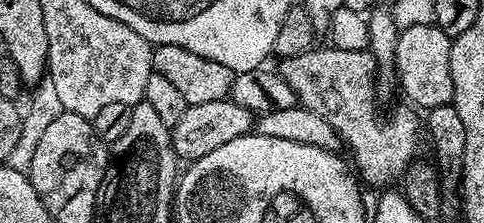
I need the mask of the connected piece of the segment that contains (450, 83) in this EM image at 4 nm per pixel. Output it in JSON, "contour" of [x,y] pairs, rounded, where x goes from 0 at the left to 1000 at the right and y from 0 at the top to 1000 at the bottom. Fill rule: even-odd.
{"contour":[[[901,108],[857,112],[824,135],[818,152],[818,300],[814,341],[826,359],[826,399],[845,435],[862,493],[882,498],[897,480],[934,466],[938,426],[938,354],[930,336],[930,247],[934,242],[936,170],[921,157]]]}

